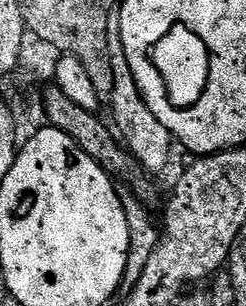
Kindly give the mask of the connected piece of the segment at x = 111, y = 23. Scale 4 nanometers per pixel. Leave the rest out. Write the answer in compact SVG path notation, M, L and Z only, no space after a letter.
M112 16L108 20L108 52L112 60L112 77L116 79L116 84L112 88L112 96L108 99L108 106L114 113L115 123L113 122L113 125L126 149L134 155L143 170L147 172L162 170L169 164L170 149L176 146L176 142L170 137L168 128L164 128L164 124L156 120L152 108L148 108L136 84L136 76L132 76L132 68L128 68L128 56L124 56L124 44L120 40L120 20L117 16Z

